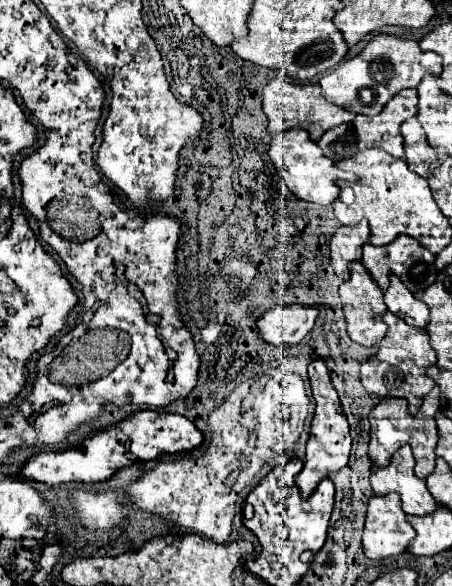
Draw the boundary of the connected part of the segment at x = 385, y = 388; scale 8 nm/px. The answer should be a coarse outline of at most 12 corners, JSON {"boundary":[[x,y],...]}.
{"boundary":[[392,312],[378,352],[362,364],[362,386],[406,398],[416,414],[434,388],[436,364],[424,328]]}

